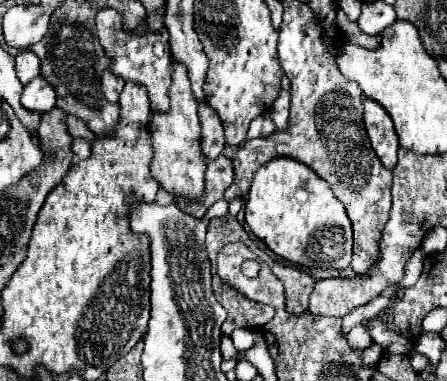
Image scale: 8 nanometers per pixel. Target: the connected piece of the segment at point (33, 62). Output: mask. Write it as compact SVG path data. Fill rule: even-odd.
M22 51L16 55L16 73L22 85L32 81L36 75L40 75L40 61L32 51Z

